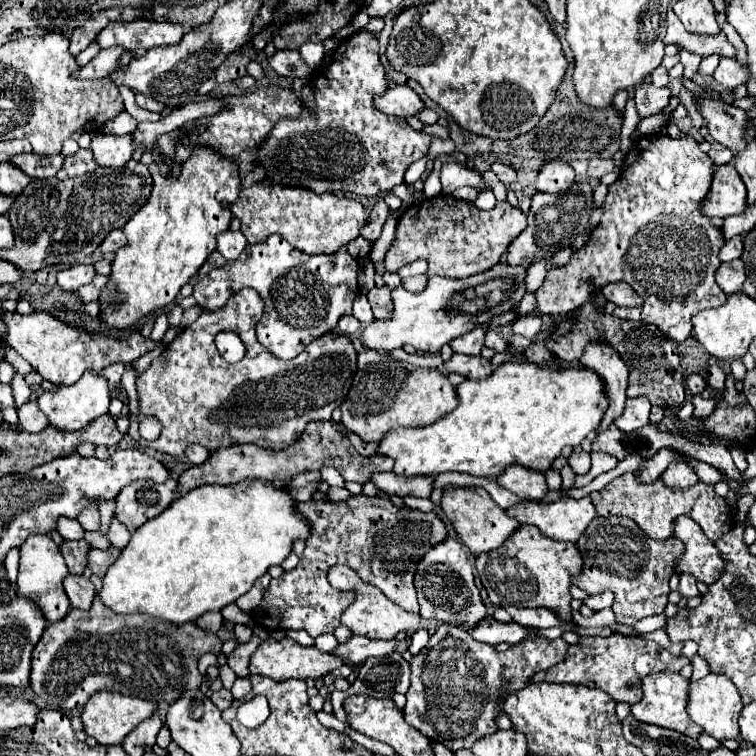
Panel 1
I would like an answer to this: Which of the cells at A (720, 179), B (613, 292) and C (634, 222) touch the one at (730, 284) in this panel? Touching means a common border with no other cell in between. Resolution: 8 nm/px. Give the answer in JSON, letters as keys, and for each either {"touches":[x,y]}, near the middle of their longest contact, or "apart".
{"A":"apart","B":"apart","C":{"touches":[715,280]}}

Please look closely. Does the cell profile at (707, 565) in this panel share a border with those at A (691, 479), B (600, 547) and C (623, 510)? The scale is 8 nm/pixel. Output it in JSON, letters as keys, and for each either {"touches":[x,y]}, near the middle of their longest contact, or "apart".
{"A":"apart","B":{"touches":[682,553]},"C":{"touches":[696,522]}}

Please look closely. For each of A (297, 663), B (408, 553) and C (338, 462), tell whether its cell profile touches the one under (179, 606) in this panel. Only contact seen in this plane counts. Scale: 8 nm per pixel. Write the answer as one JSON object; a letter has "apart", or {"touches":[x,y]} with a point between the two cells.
{"A":"apart","B":{"touches":[305,519]},"C":{"touches":[233,484]}}

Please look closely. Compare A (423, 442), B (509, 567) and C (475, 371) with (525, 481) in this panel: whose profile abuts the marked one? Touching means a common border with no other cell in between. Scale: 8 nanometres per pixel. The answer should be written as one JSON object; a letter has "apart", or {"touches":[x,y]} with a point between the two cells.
{"A":{"touches":[522,466]},"B":"apart","C":"apart"}

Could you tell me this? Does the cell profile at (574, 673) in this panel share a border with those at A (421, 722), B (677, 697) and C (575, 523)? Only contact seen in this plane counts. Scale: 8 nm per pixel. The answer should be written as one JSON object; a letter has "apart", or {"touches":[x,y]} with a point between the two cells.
{"A":{"touches":[551,666]},"B":{"touches":[646,676]},"C":"apart"}

